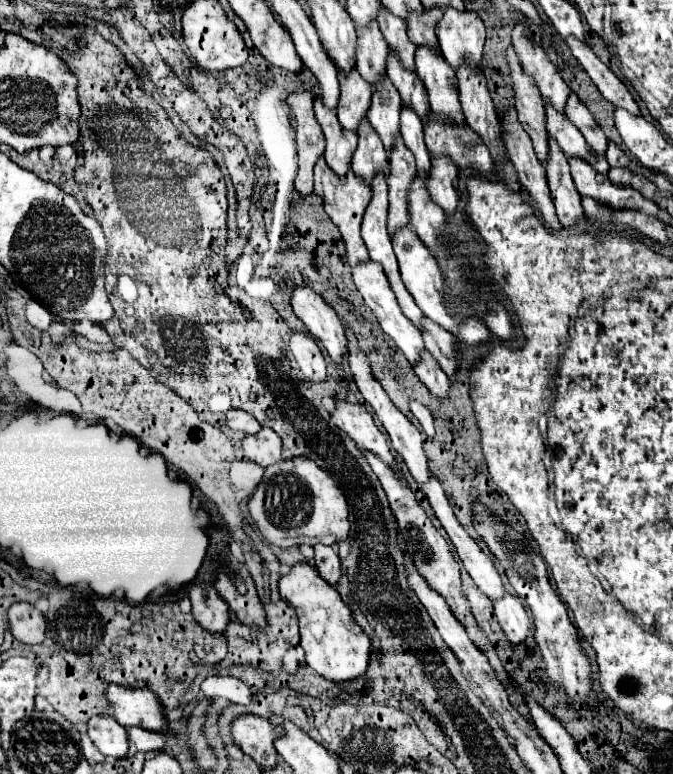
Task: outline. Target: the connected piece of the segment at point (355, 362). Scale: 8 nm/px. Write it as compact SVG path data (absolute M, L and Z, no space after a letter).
M347 330L347 340L349 340L349 368L351 368L351 374L353 374L353 380L355 380L357 388L359 388L359 392L363 394L365 402L371 404L371 408L375 410L377 418L381 420L383 428L387 430L387 434L389 434L389 438L391 438L391 444L393 444L395 452L405 460L405 464L407 464L407 468L409 468L409 472L411 472L411 476L415 478L415 482L417 482L417 486L419 486L419 490L423 490L423 486L431 480L431 472L429 472L429 466L427 466L427 456L425 456L425 452L423 452L423 448L421 448L423 440L421 440L419 430L393 406L393 402L387 398L387 394L385 394L385 390L381 388L381 384L373 378L371 368L369 368L369 362L367 362L367 358L365 358L365 354L359 350L357 340L355 340L355 334L349 332L349 330Z

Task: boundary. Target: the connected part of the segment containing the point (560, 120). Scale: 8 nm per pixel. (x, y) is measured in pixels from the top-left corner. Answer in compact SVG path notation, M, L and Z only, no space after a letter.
M545 104L545 110L547 110L547 132L551 134L551 138L555 138L563 154L567 158L583 158L589 164L589 160L595 154L587 146L583 134L563 114L555 112L549 104Z

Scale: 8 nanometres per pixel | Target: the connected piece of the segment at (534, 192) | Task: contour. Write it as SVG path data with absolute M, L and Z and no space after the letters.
M515 110L505 114L503 130L505 130L507 154L513 162L513 166L517 168L519 182L529 192L529 196L535 202L537 210L543 214L543 224L549 230L559 234L563 228L561 228L561 222L555 214L555 206L553 206L549 186L547 186L547 180L545 180L545 170L539 164L539 160L535 156L535 150L531 146L531 138L523 130L523 126L519 124Z

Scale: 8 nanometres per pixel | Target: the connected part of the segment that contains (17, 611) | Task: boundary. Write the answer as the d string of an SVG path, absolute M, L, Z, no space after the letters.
M15 602L9 610L11 634L23 644L41 644L45 636L45 616L27 602Z

